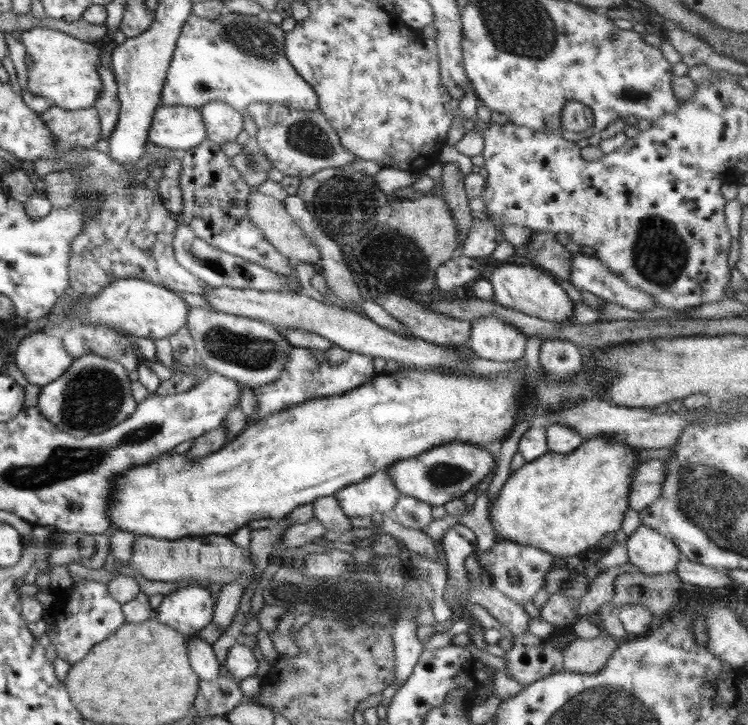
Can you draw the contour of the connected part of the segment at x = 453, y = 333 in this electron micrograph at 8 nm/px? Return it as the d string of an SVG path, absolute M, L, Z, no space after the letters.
M391 292L384 295L379 293L375 301L393 317L403 322L413 336L441 346L462 347L469 342L472 330L469 320L440 314L427 308L424 302Z

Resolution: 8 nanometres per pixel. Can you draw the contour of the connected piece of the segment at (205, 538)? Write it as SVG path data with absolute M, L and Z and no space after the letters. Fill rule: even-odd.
M207 534L176 540L138 535L134 539L131 552L123 557L149 581L172 583L195 577L199 582L207 579L210 583L221 585L238 582L242 584L242 590L249 594L259 582L259 575L254 574L248 550L236 545L226 535Z

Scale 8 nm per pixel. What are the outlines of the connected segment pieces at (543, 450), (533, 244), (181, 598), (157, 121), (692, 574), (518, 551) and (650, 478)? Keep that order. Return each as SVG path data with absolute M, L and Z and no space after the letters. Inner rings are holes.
M554 414L535 416L536 420L532 420L530 428L522 434L517 448L518 454L526 462L536 460L550 451L547 445L547 428L558 421L558 415Z
M531 230L526 250L523 253L518 251L518 255L523 255L524 258L541 266L547 273L564 280L569 278L574 256L566 246L556 241L555 233L540 230Z
M188 586L164 596L152 619L192 636L211 624L214 605L214 597L206 588Z
M159 106L150 125L148 141L167 149L185 152L207 138L201 111L190 106Z
M681 557L674 572L679 576L681 582L691 585L710 588L730 587L731 578L726 571L692 562L686 557Z
M502 540L496 541L486 553L480 555L478 562L487 582L518 605L525 605L545 587L546 575L555 565L555 557L551 552L535 546Z
M650 459L637 465L631 476L629 508L640 512L660 496L661 486L667 475L667 466L659 459Z

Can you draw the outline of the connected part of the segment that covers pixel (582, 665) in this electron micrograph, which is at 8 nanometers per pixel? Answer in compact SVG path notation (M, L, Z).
M605 634L591 639L578 637L563 651L563 670L597 673L606 666L620 642Z

